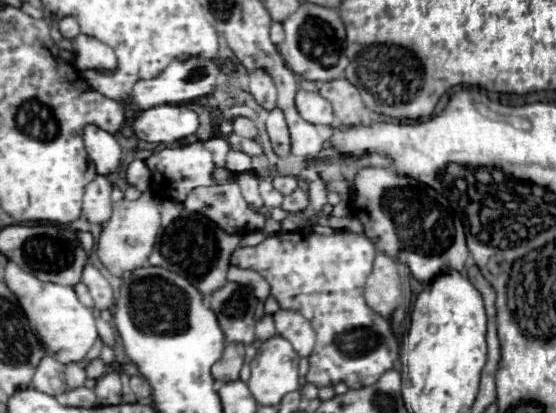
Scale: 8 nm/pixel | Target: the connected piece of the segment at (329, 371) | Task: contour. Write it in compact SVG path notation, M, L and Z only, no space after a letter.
M280 232L266 238L268 242L260 242L258 246L240 246L232 252L230 264L238 268L250 268L264 276L270 284L270 294L276 298L282 310L296 310L304 318L310 320L316 332L316 346L312 350L310 370L306 380L318 388L336 386L338 382L346 382L350 388L372 386L386 370L392 368L398 358L398 342L392 334L390 322L382 316L376 316L372 308L368 308L364 300L364 284L368 274L372 272L372 264L376 258L376 250L372 242L362 234L352 232L334 232L332 236L320 234L302 234L302 232Z

